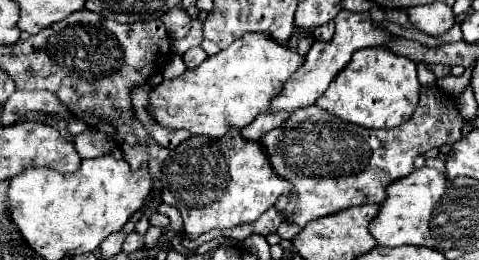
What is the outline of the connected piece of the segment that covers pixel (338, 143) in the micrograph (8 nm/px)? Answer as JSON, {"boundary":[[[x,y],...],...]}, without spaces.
{"boundary":[[[437,86],[421,90],[417,112],[413,112],[409,124],[387,132],[373,132],[357,124],[337,120],[319,106],[295,110],[283,126],[261,138],[273,168],[293,184],[293,190],[287,196],[281,196],[275,208],[289,222],[305,226],[311,220],[351,206],[381,204],[387,198],[385,188],[391,182],[409,176],[419,154],[443,144],[459,142],[461,126],[463,116],[457,110],[455,98],[443,94]]]}

